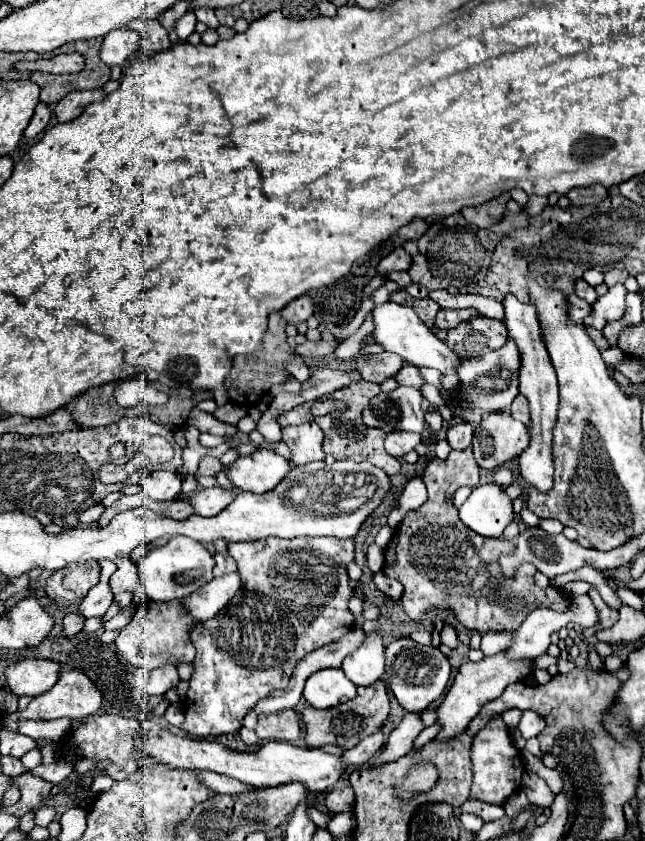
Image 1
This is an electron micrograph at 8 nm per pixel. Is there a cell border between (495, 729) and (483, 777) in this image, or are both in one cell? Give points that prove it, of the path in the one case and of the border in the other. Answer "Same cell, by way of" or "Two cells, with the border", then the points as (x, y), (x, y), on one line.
Same cell, by way of (495, 756), (497, 765)

